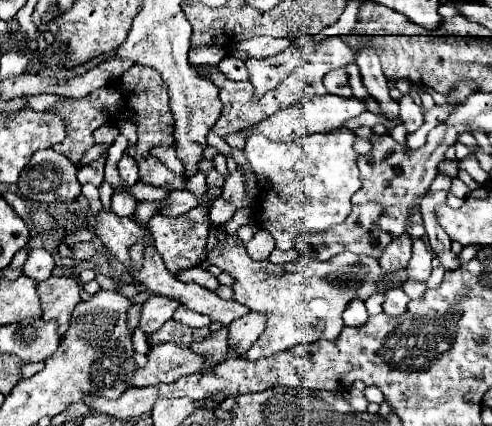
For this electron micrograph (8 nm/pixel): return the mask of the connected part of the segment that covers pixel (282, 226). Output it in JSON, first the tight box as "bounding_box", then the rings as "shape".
{"bounding_box":[245,130,361,250],"shape":[[[335,130],[329,133],[317,133],[293,140],[293,142],[273,142],[265,136],[249,136],[245,144],[245,156],[253,166],[255,174],[265,174],[271,182],[271,188],[261,194],[257,220],[265,230],[275,238],[279,250],[291,250],[297,232],[321,232],[329,230],[335,224],[341,224],[351,214],[351,196],[361,188],[357,152],[353,150],[355,142],[353,130]]]}

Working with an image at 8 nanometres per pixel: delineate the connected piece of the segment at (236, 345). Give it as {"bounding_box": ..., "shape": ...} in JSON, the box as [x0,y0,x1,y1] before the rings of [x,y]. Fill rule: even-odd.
{"bounding_box":[227,312,265,354],"shape":[[[249,312],[245,318],[239,318],[237,322],[231,322],[227,326],[227,344],[233,352],[245,354],[255,340],[265,330],[265,316],[257,312]]]}

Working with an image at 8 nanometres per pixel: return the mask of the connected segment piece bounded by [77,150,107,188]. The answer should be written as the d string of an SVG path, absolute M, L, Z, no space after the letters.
M107 150L93 162L93 164L89 164L89 166L81 166L79 168L79 182L81 184L87 184L87 182L91 182L91 184L95 184L97 188L103 184L103 170L105 170L105 162L107 162Z

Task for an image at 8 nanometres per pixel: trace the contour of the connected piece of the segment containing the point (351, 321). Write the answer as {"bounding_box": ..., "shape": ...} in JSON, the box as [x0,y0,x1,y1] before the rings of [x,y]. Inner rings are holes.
{"bounding_box":[343,300,367,326],"shape":[[[361,300],[351,302],[343,314],[343,322],[345,326],[363,326],[367,322],[367,310],[365,304]]]}

